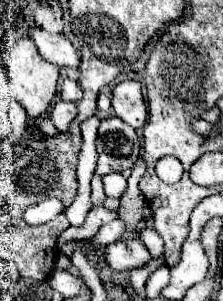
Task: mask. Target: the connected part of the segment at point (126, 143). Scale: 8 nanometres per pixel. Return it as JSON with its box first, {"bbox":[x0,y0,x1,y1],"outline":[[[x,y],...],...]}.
{"bbox":[95,119,141,177],"outline":[[[103,119],[97,137],[97,153],[95,175],[103,177],[133,167],[141,153],[141,143],[135,129],[121,119]]]}

